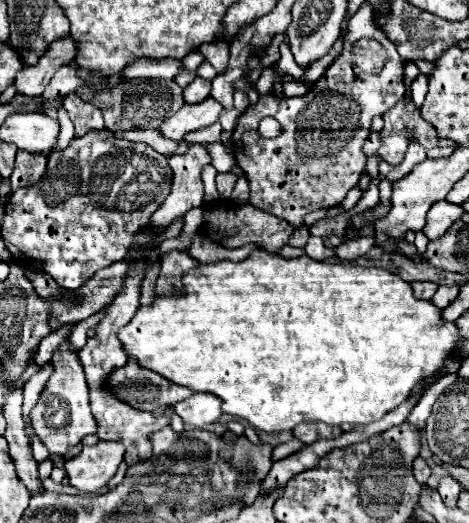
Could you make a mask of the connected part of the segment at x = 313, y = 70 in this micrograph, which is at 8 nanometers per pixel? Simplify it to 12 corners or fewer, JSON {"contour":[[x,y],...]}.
{"contour":[[342,35],[327,55],[304,70],[306,83],[316,82],[341,53]]}

